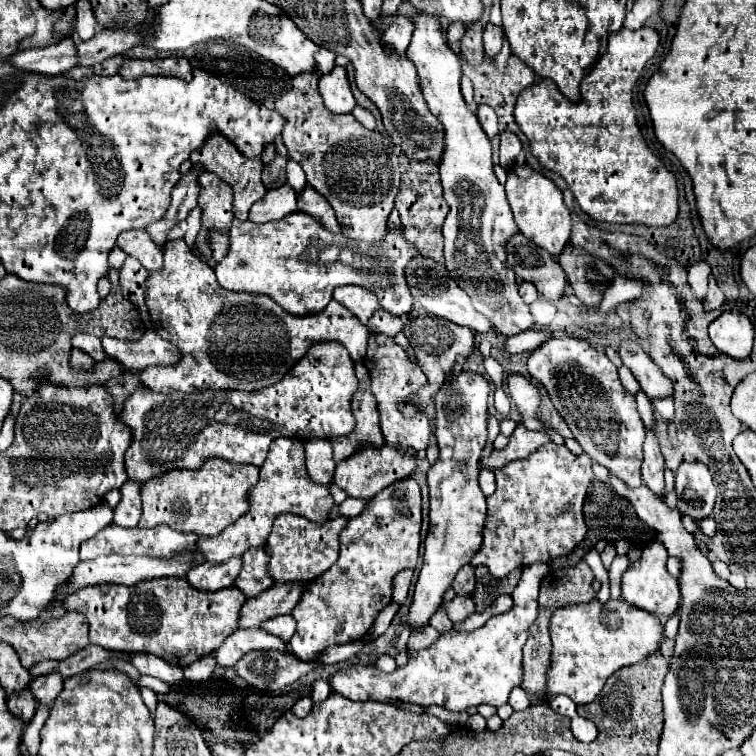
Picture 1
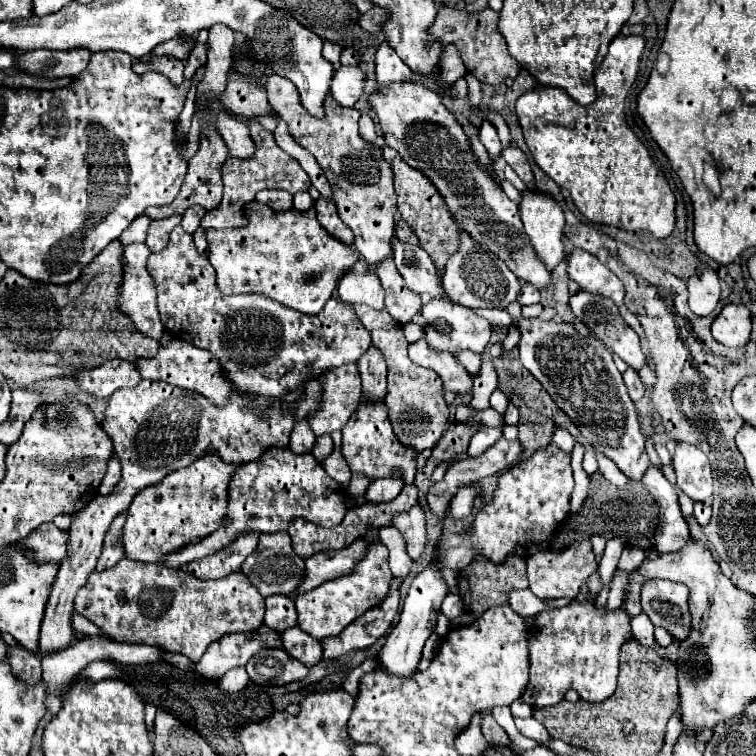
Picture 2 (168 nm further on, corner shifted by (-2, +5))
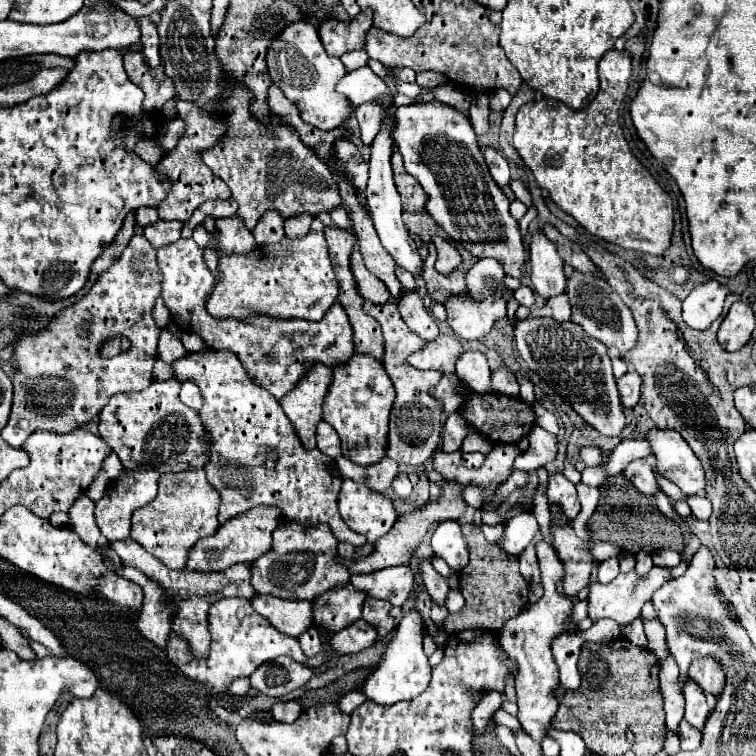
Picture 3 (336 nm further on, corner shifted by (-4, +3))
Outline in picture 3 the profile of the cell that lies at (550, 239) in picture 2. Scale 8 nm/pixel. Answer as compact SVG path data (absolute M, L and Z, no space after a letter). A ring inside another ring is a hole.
M537 230L531 236L529 260L531 260L531 284L539 296L551 298L565 292L567 284L563 272L565 262L559 256L553 242L545 234L541 234L541 230Z

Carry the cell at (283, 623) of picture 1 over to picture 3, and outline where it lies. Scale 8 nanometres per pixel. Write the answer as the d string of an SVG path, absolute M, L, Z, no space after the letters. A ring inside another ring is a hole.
M257 594L257 598L253 598L251 604L279 632L295 638L313 624L311 602L305 602L305 600L283 600L277 596Z

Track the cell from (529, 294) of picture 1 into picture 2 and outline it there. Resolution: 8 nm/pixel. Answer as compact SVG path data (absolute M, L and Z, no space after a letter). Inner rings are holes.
M523 284L517 296L519 304L537 304L539 302L539 288L535 288L533 284Z

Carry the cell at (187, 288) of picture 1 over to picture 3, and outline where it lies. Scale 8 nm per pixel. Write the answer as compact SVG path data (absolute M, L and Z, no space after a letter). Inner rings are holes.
M179 238L177 242L157 250L157 264L163 274L161 298L171 314L171 322L181 332L197 334L213 350L233 350L243 368L255 378L259 386L269 390L275 398L287 396L297 382L313 370L315 364L337 368L355 354L353 328L339 302L333 302L329 314L321 322L309 320L279 320L267 314L253 314L247 320L225 318L217 320L205 310L205 298L213 288L213 274L207 270L203 250L193 238Z

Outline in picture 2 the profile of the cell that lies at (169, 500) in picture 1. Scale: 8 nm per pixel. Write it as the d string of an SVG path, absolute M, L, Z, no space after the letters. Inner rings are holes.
M203 456L193 464L167 474L159 484L135 496L123 526L127 556L143 562L163 562L163 556L177 552L185 544L213 534L227 514L227 484L235 464L223 464L217 456Z

